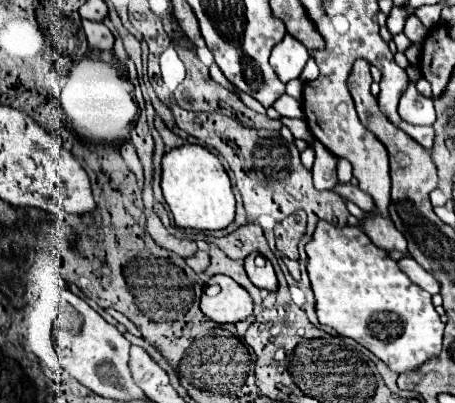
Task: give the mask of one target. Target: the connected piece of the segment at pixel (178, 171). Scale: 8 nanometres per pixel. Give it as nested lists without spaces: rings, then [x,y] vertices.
[[[185,144],[181,148],[173,148],[163,156],[163,178],[161,178],[161,188],[165,202],[175,216],[175,224],[181,228],[195,228],[195,230],[225,230],[233,218],[235,218],[235,198],[231,190],[229,176],[219,162],[219,158],[209,152],[203,146],[197,144]]]

